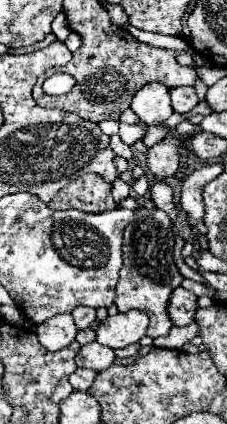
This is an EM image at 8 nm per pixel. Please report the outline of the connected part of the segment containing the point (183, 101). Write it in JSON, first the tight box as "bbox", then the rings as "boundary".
{"bbox":[170,86,200,112],"boundary":[[[192,86],[172,88],[172,90],[170,90],[170,98],[172,98],[172,108],[174,108],[174,112],[190,112],[190,110],[200,102]]]}

